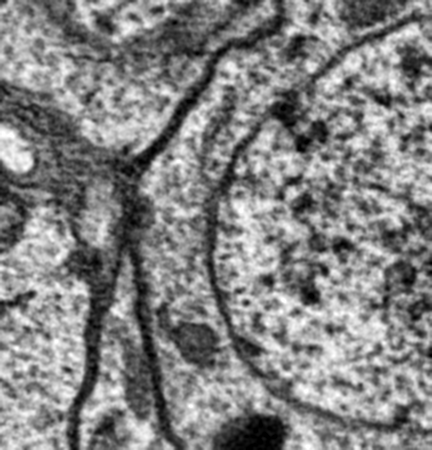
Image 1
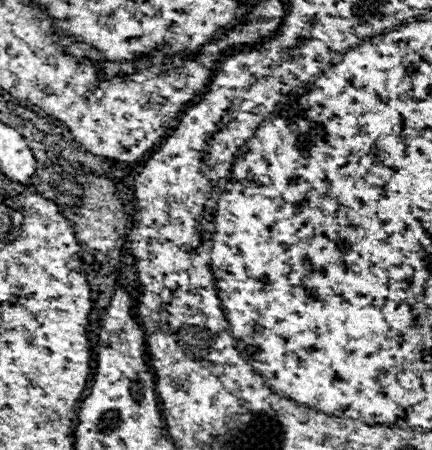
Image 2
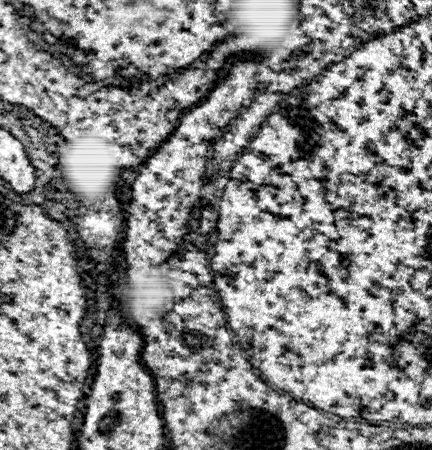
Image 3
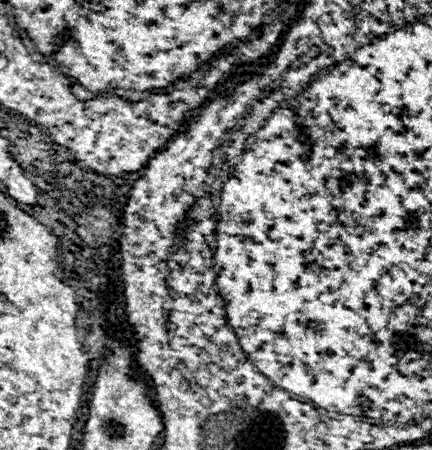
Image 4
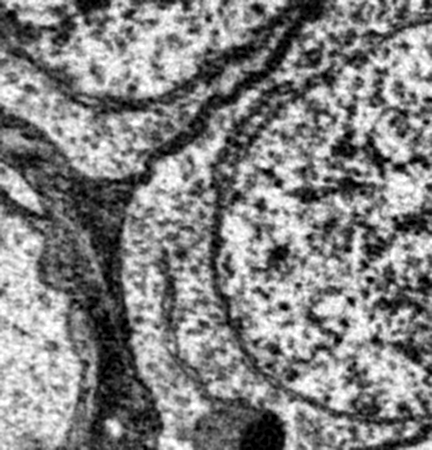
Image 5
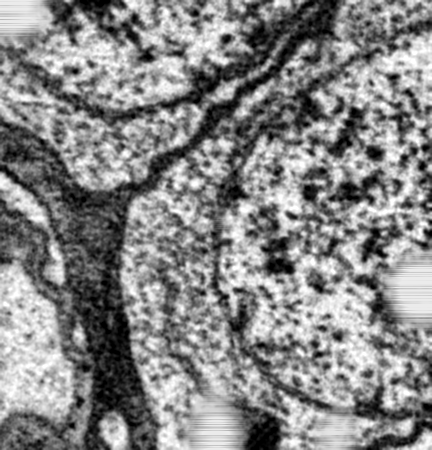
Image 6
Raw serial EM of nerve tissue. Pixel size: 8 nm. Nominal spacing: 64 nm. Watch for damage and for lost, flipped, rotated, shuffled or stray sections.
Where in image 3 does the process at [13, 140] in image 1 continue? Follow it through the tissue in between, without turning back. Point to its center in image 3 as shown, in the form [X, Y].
[7, 153]

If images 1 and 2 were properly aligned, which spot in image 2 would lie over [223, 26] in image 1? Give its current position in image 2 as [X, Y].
[223, 26]

